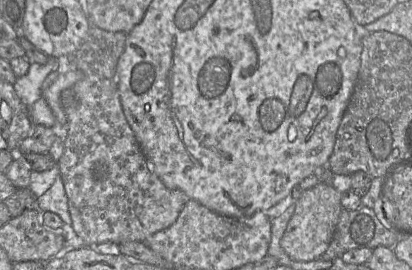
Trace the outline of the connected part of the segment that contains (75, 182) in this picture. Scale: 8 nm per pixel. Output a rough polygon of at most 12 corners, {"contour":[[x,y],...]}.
{"contour":[[116,79],[42,91],[87,246],[147,242],[189,200],[151,170]]}

